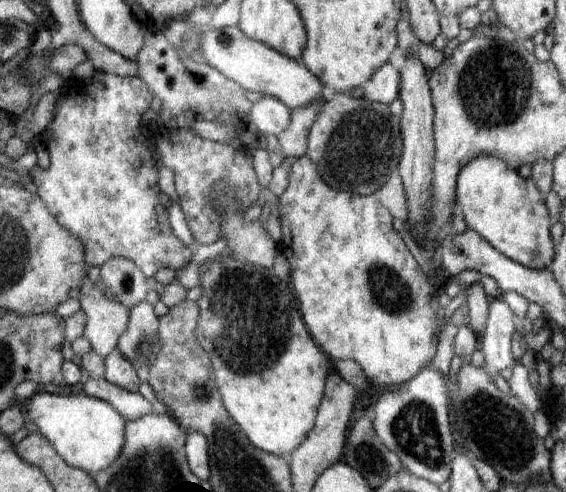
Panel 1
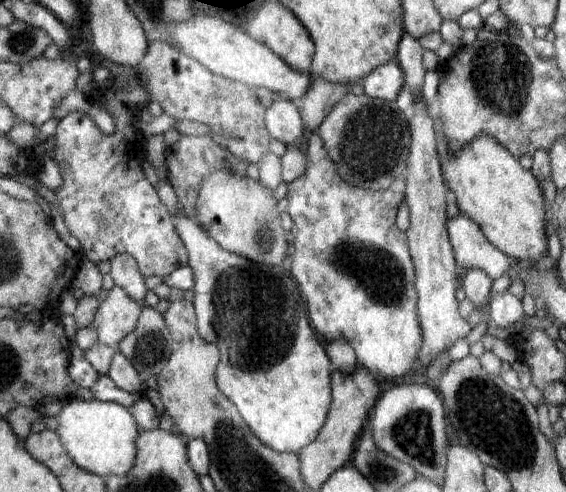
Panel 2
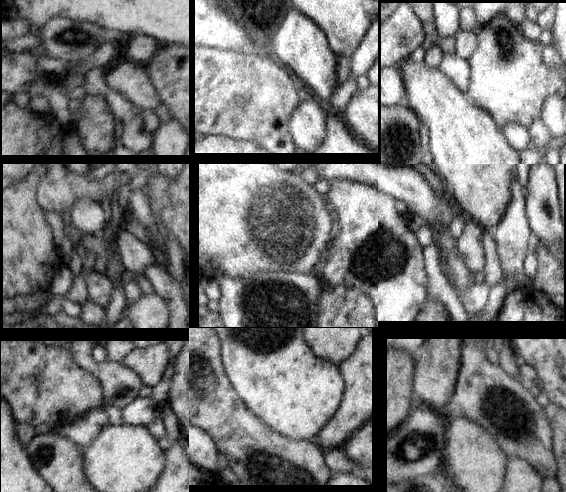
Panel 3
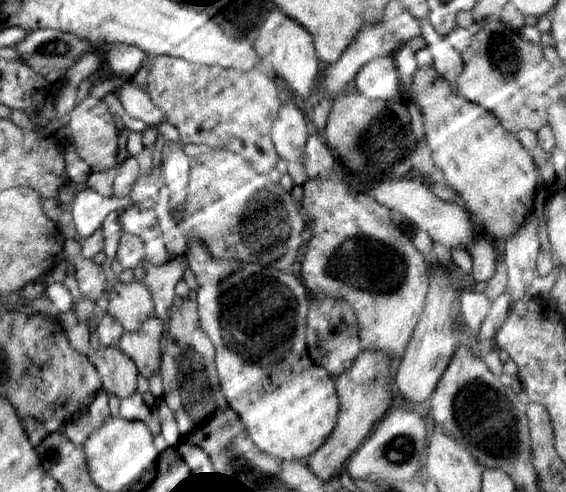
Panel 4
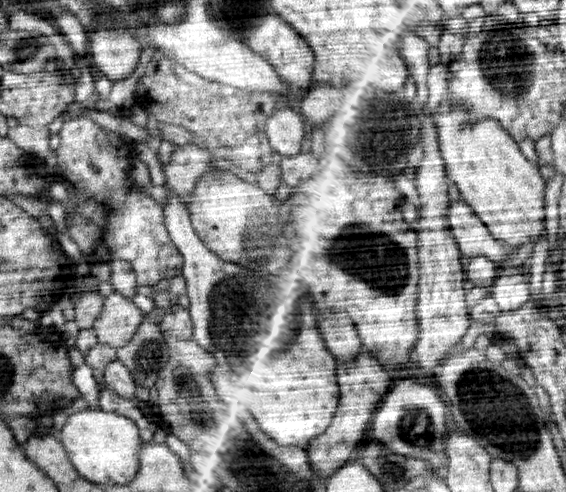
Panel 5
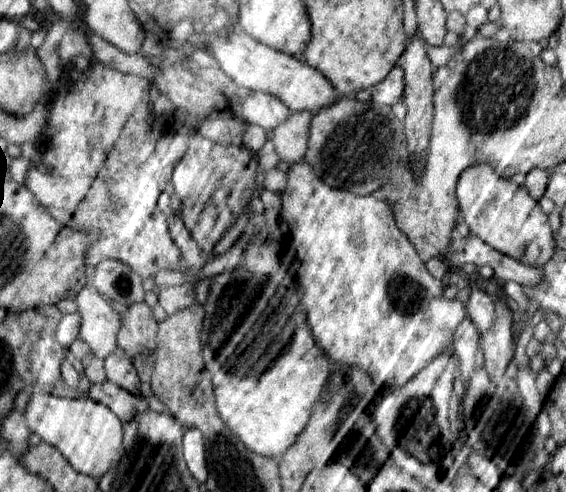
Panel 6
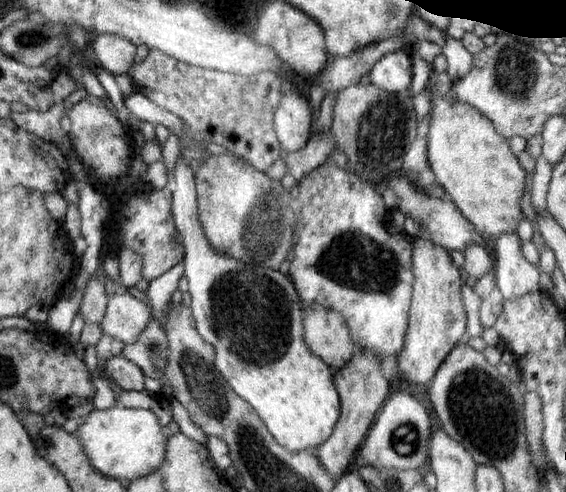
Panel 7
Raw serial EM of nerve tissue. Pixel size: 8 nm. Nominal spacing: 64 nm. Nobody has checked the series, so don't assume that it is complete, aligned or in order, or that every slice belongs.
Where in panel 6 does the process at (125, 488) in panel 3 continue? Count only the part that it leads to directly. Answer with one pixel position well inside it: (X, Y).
(94, 440)

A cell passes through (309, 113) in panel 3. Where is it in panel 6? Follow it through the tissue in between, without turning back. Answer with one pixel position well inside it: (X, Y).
(269, 112)

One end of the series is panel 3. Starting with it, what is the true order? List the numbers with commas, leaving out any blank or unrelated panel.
3, 4, 7, 5, 2, 1, 6

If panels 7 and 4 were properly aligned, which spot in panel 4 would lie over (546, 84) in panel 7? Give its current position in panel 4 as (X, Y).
(539, 78)

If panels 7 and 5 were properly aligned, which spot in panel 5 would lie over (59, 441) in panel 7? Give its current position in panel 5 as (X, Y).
(50, 445)

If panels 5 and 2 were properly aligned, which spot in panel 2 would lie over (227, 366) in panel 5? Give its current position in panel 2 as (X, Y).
(229, 358)

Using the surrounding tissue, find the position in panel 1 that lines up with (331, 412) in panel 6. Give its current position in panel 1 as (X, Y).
(332, 410)

